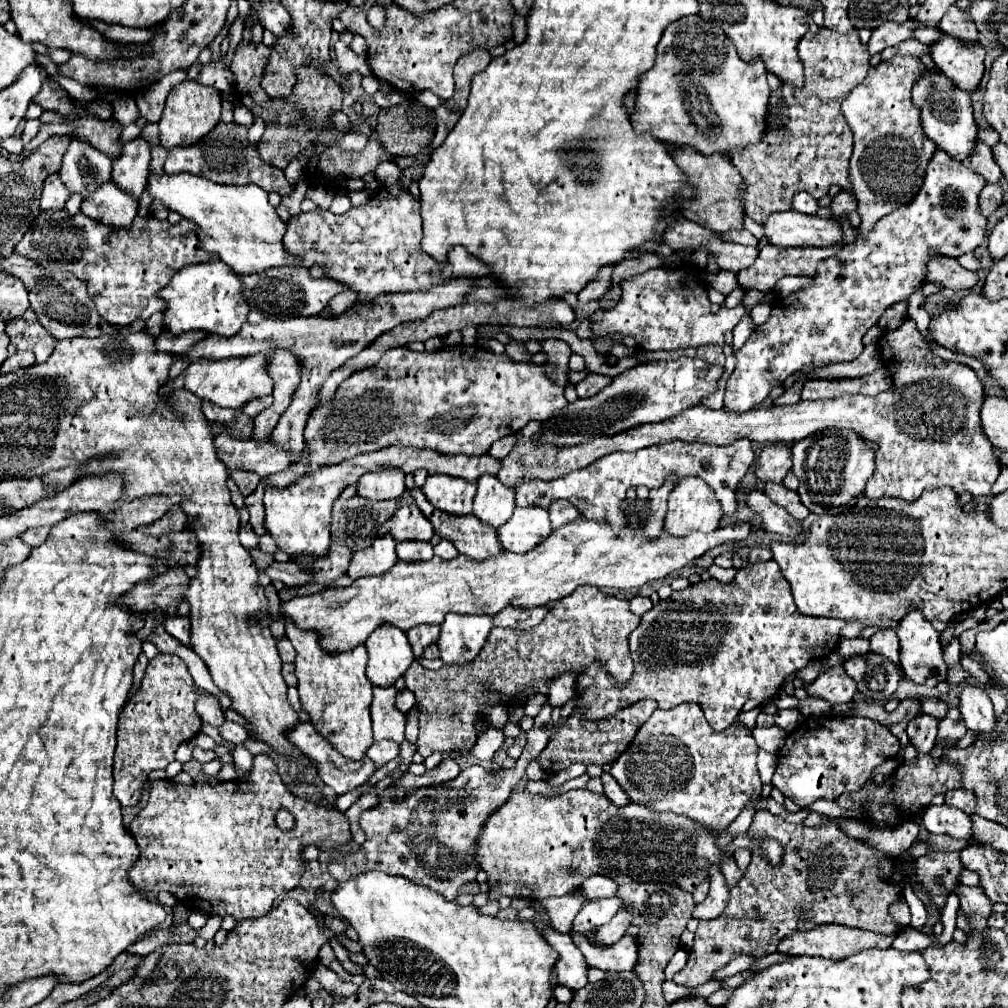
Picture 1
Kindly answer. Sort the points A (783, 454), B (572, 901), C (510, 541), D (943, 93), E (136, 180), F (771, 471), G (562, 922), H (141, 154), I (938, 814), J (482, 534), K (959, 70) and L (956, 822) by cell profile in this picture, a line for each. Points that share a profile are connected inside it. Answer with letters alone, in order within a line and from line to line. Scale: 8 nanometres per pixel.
A F
B G
C
D
E H
I L
J
K

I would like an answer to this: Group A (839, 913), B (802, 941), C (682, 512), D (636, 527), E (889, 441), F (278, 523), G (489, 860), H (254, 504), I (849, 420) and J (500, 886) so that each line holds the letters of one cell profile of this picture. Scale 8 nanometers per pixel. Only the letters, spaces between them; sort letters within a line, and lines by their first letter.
A
B
C
D
E I
F
G J
H

